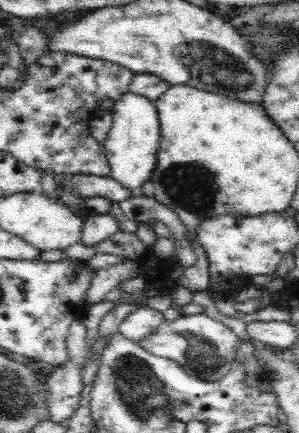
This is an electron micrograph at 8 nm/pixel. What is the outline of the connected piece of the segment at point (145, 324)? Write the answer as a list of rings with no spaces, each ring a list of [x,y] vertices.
[[[138,308],[119,324],[117,332],[133,343],[150,336],[163,322],[164,314],[152,308]]]

